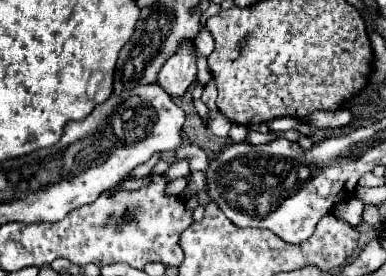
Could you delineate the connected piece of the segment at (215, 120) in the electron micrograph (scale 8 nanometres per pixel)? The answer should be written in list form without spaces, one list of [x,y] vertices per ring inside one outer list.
[[[195,100],[195,108],[197,108],[199,116],[207,122],[209,132],[213,132],[215,136],[219,136],[219,138],[223,138],[223,140],[229,138],[231,122],[229,122],[225,116],[221,116],[219,110],[211,110],[211,108],[207,108],[201,100]]]

